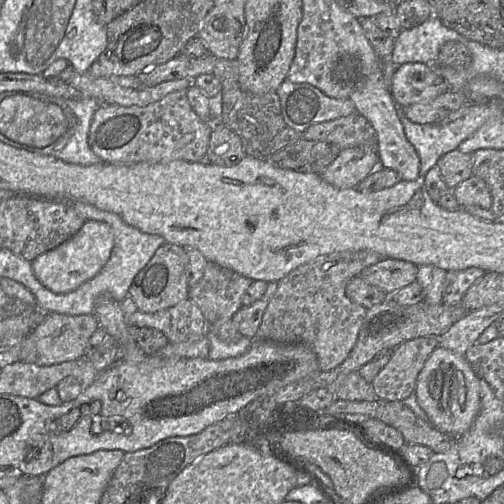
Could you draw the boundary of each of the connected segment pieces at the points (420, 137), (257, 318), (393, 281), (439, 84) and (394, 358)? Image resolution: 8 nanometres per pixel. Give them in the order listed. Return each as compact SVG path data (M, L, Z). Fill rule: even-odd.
M489 100L487 102L478 102L473 105L465 115L449 122L449 123L426 123L418 124L410 121L403 113L402 108L398 109L398 117L403 125L404 133L407 140L413 145L419 157L420 180L425 176L430 168L436 166L438 159L455 150L458 145L469 138L475 131L477 131L489 118L499 116L502 112L502 104L497 100Z
M267 282L264 295L248 306L242 305L232 317L233 324L240 335L252 340L257 338L264 311L277 289L277 284L278 282Z
M383 258L363 269L358 276L391 295L413 283L417 278L417 273L418 266L411 262Z
M417 62L398 66L390 84L390 94L399 107L426 103L447 90L437 66Z
M436 336L417 337L392 350L388 363L370 383L377 398L400 401L409 397L425 361L439 346Z

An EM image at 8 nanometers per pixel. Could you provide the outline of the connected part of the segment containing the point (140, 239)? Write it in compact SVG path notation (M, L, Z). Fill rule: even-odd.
M69 201L75 211L82 216L85 221L95 220L108 224L114 235L114 245L109 260L104 267L91 279L84 282L77 289L65 293L56 294L45 286L39 280L34 284L30 280L25 280L22 285L25 286L35 297L37 308L44 313L59 313L65 315L85 315L92 314L95 300L100 295L109 295L114 300L121 302L129 294L129 288L138 274L138 272L149 262L156 250L166 243L165 239L159 235L148 234L127 224L118 214L104 211L93 205L80 201Z

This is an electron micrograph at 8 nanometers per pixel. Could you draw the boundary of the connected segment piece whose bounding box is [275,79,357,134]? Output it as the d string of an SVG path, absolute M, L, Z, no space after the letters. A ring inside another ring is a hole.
M285 79L275 93L279 97L285 123L300 134L313 124L335 120L357 112L349 98L331 98L308 83L293 83Z

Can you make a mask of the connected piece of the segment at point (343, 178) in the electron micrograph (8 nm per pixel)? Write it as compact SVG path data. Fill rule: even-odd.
M353 147L342 149L320 175L336 188L356 188L377 167L377 151L372 148Z

